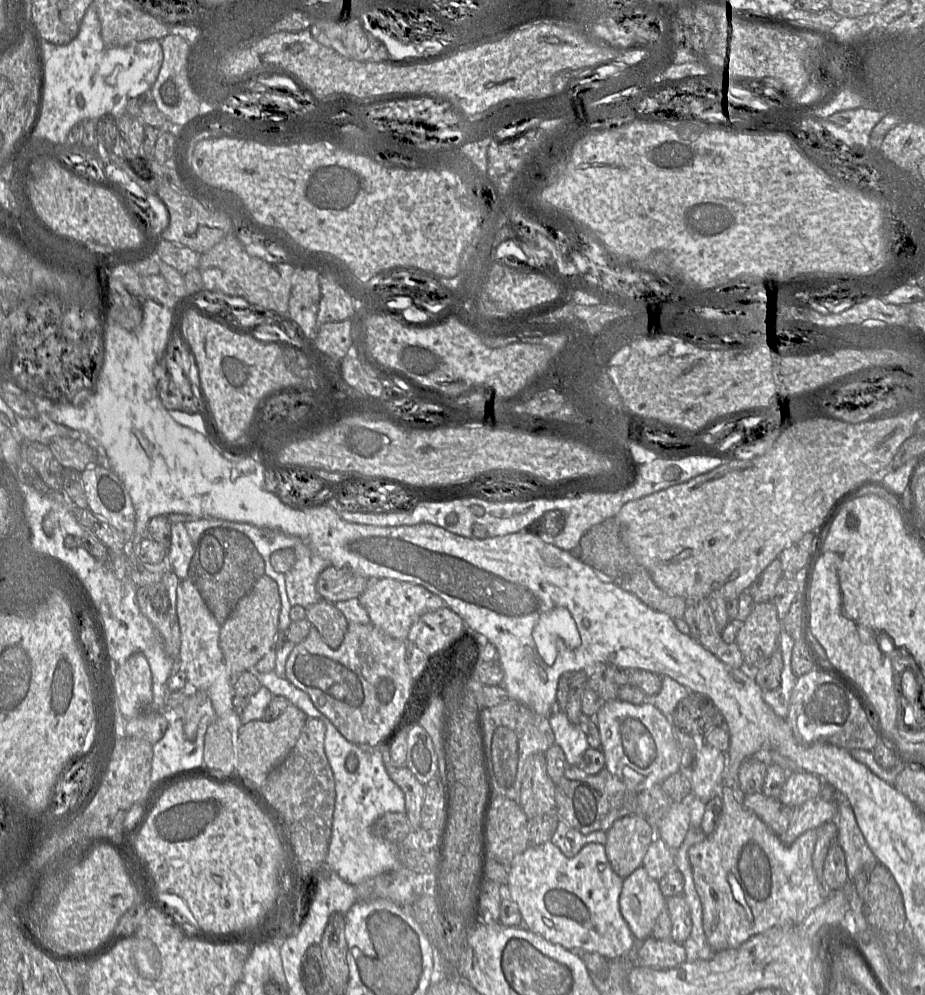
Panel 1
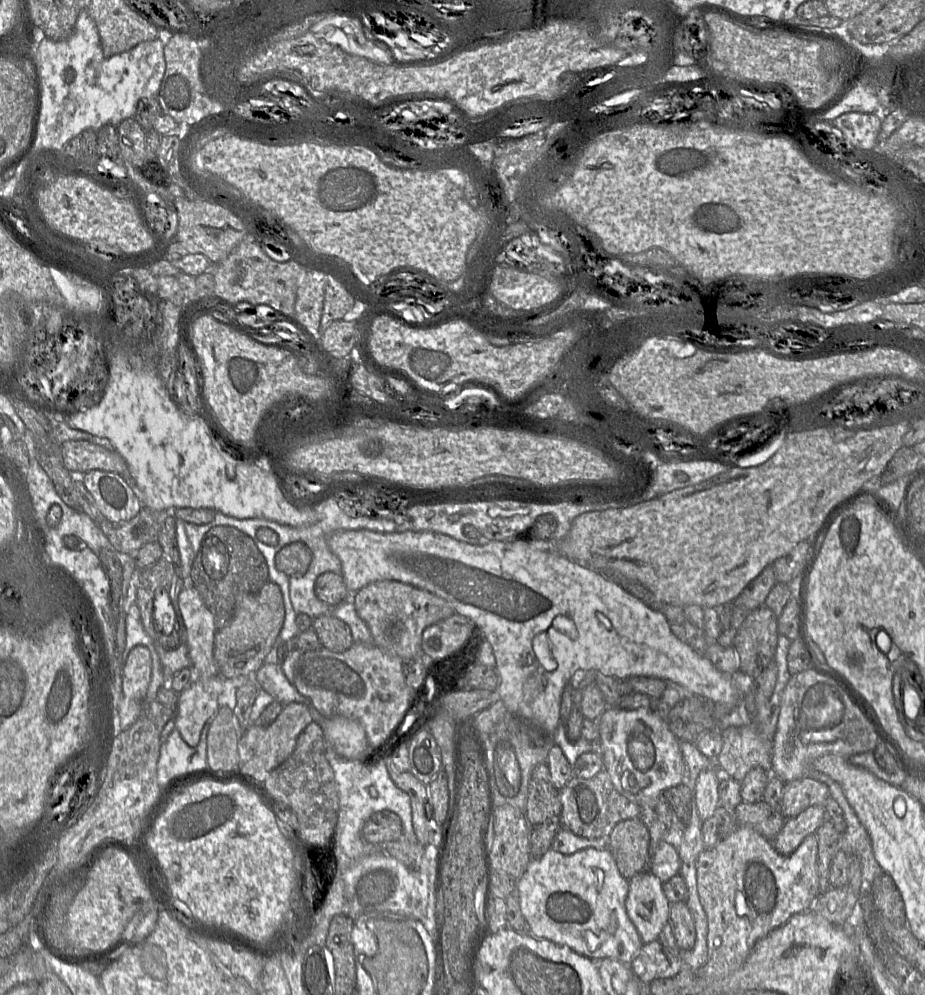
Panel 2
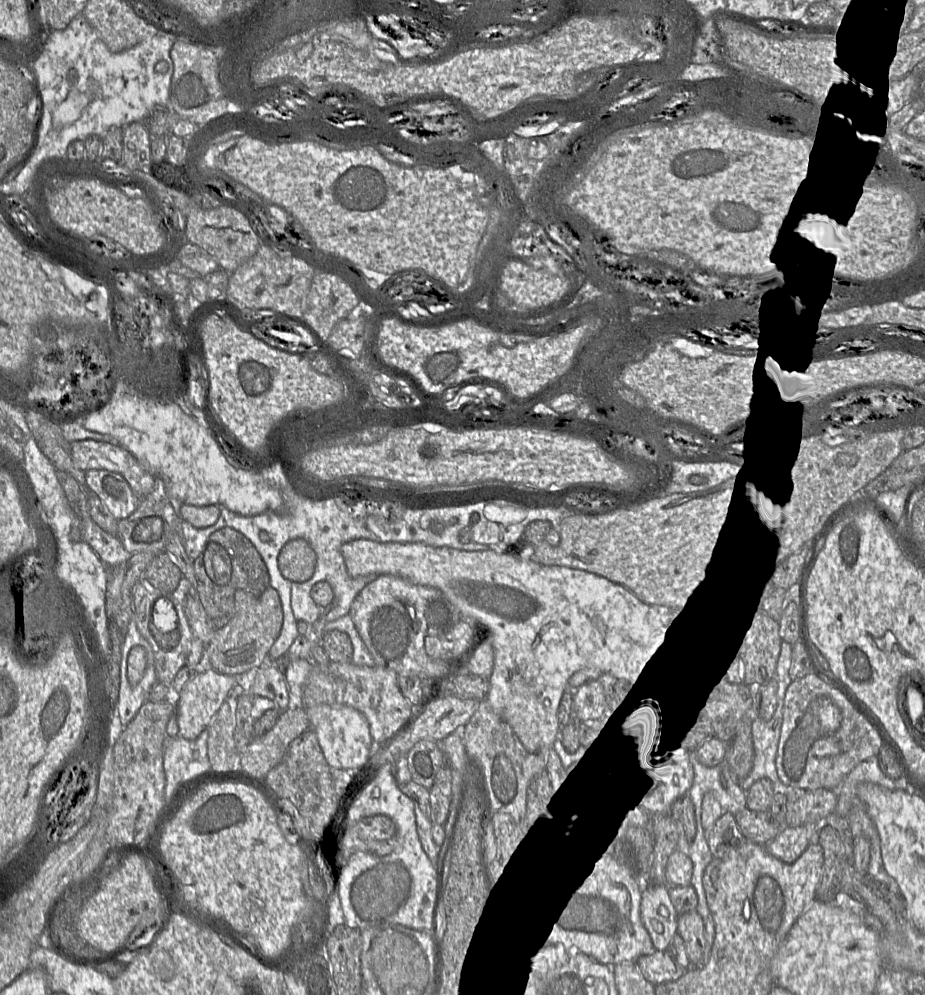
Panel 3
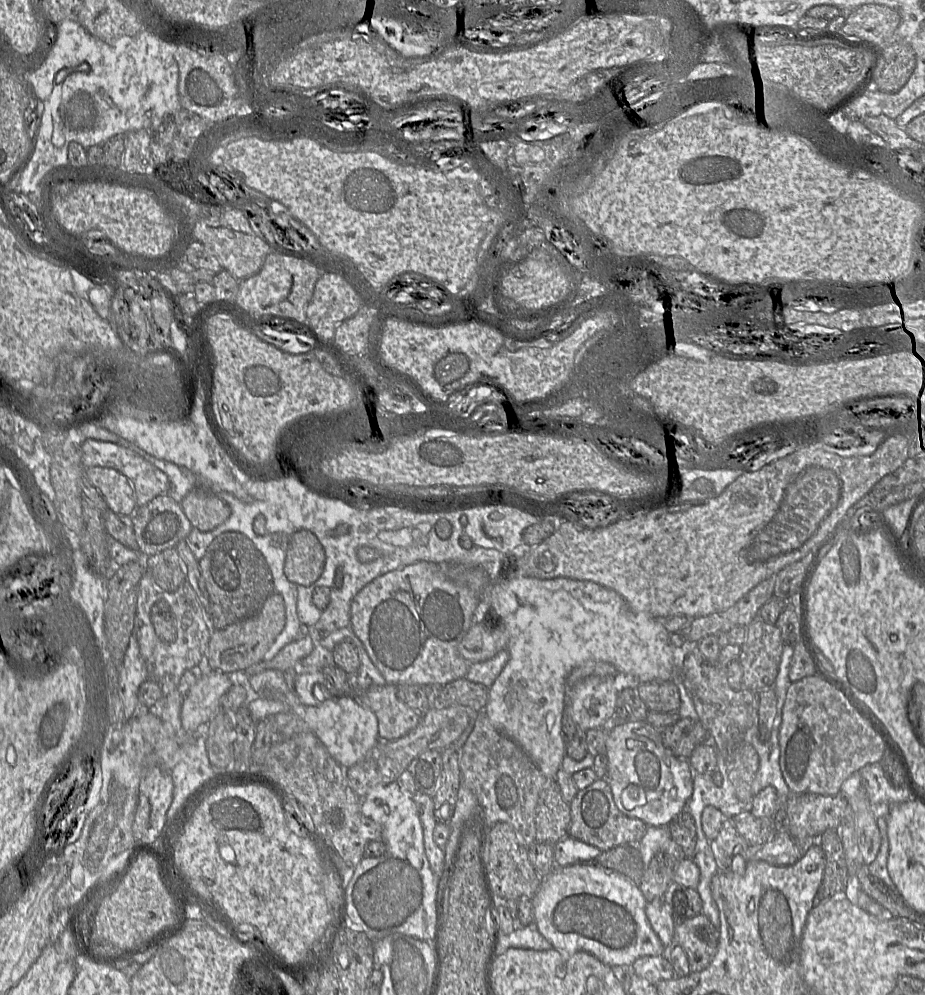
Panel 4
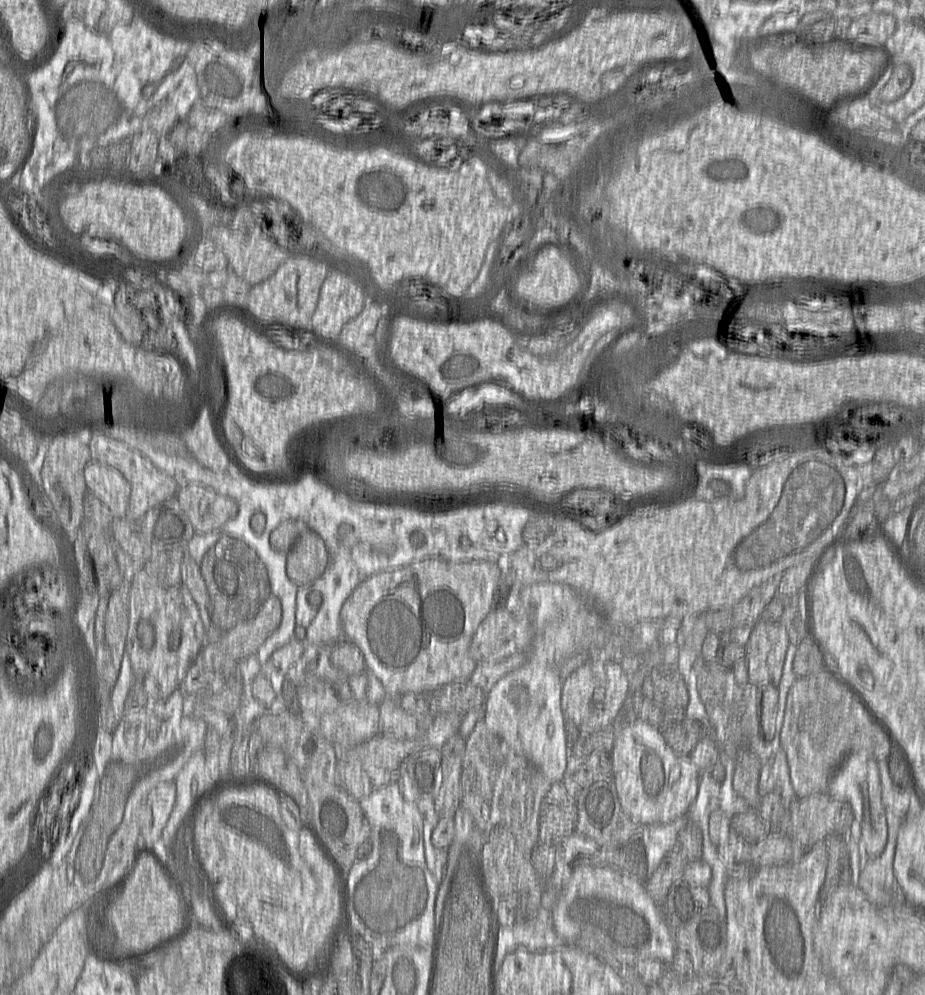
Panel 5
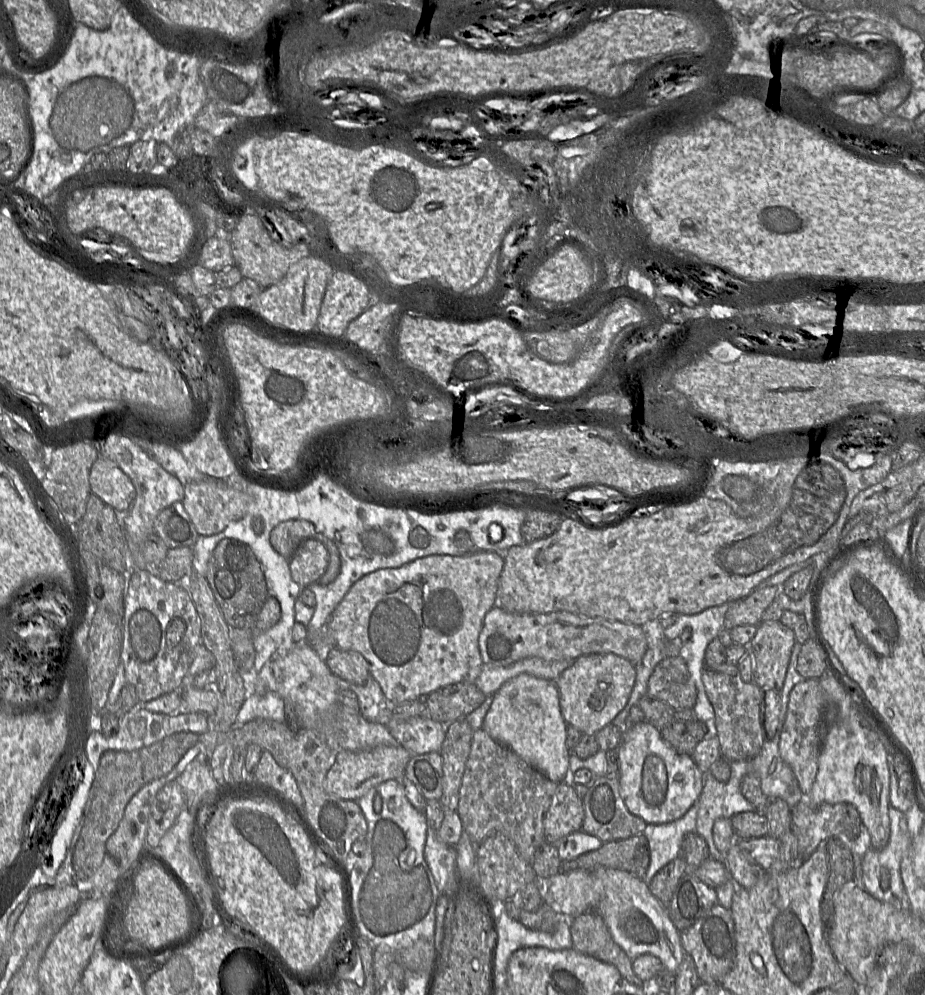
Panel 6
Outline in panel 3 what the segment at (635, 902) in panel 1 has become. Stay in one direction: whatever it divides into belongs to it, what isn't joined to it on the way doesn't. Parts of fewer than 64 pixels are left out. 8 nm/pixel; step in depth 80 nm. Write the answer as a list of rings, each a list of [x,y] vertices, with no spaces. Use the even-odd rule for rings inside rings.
[[[667,884],[643,887],[640,916],[655,949],[667,950],[677,933],[678,917],[669,897]]]

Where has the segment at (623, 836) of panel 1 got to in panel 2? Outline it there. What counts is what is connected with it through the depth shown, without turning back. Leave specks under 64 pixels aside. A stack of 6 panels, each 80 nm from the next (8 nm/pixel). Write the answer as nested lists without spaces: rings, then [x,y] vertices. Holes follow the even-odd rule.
[[[641,818],[619,822],[608,840],[609,851],[624,878],[630,880],[648,869],[650,834]]]

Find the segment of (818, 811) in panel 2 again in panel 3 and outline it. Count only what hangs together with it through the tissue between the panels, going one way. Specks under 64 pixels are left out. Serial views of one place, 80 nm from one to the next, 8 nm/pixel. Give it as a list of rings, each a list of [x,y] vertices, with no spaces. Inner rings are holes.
[[[806,824],[799,827],[784,826],[777,836],[764,847],[775,858],[791,864],[795,862],[811,844],[820,824]]]

